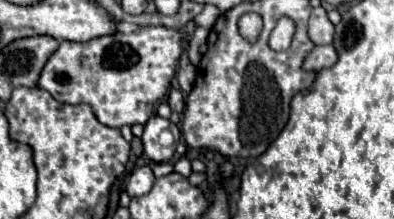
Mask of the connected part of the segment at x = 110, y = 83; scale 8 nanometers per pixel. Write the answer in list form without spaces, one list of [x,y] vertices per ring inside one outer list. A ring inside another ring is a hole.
[[[189,22],[181,30],[145,26],[133,34],[117,32],[89,42],[61,42],[41,72],[39,88],[65,104],[89,104],[97,120],[109,128],[145,124],[157,102],[167,96],[181,58],[183,36],[191,36],[193,30],[195,24]]]

